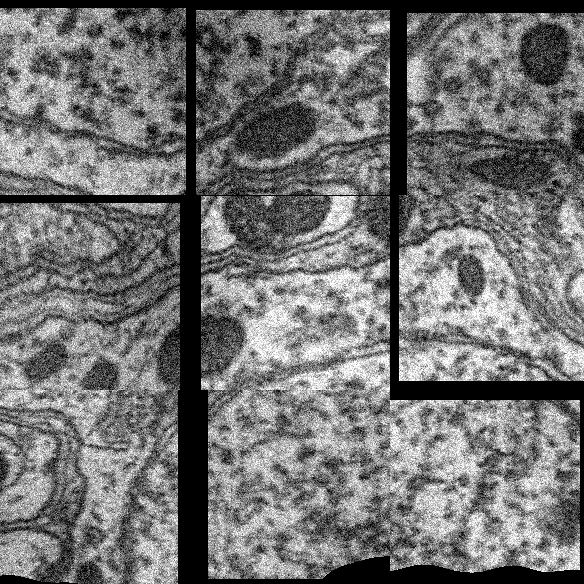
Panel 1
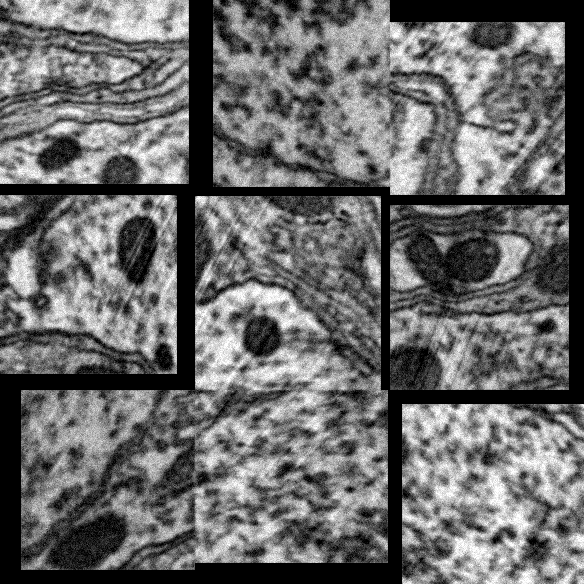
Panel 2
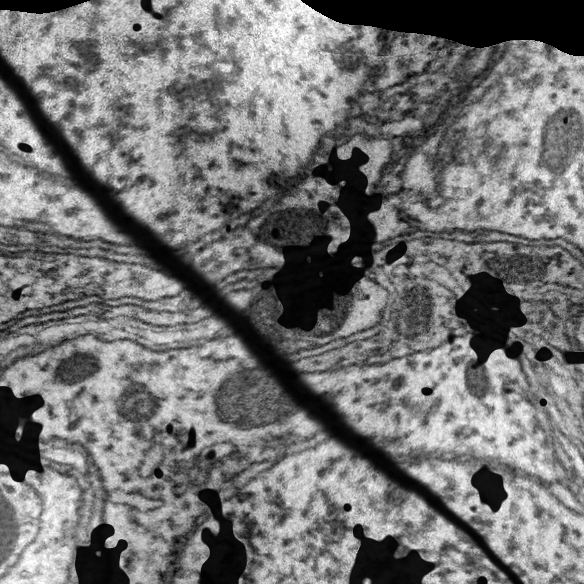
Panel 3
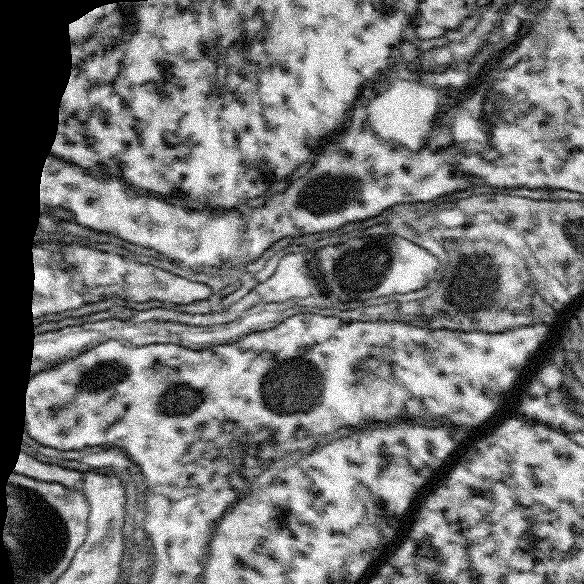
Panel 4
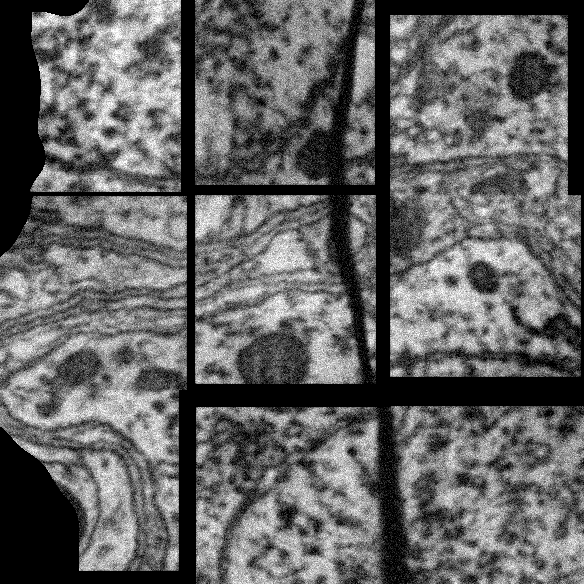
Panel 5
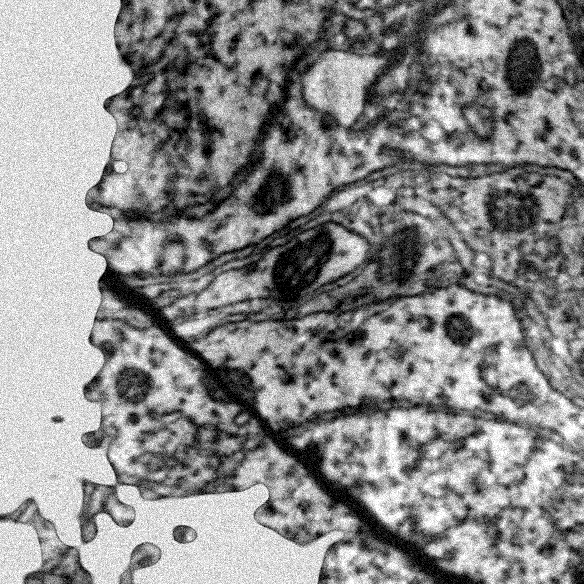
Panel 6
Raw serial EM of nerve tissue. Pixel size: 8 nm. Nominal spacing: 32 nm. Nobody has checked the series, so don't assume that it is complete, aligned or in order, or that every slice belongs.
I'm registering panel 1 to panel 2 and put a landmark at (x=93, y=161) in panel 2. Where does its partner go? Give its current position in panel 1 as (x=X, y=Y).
(x=78, y=369)

